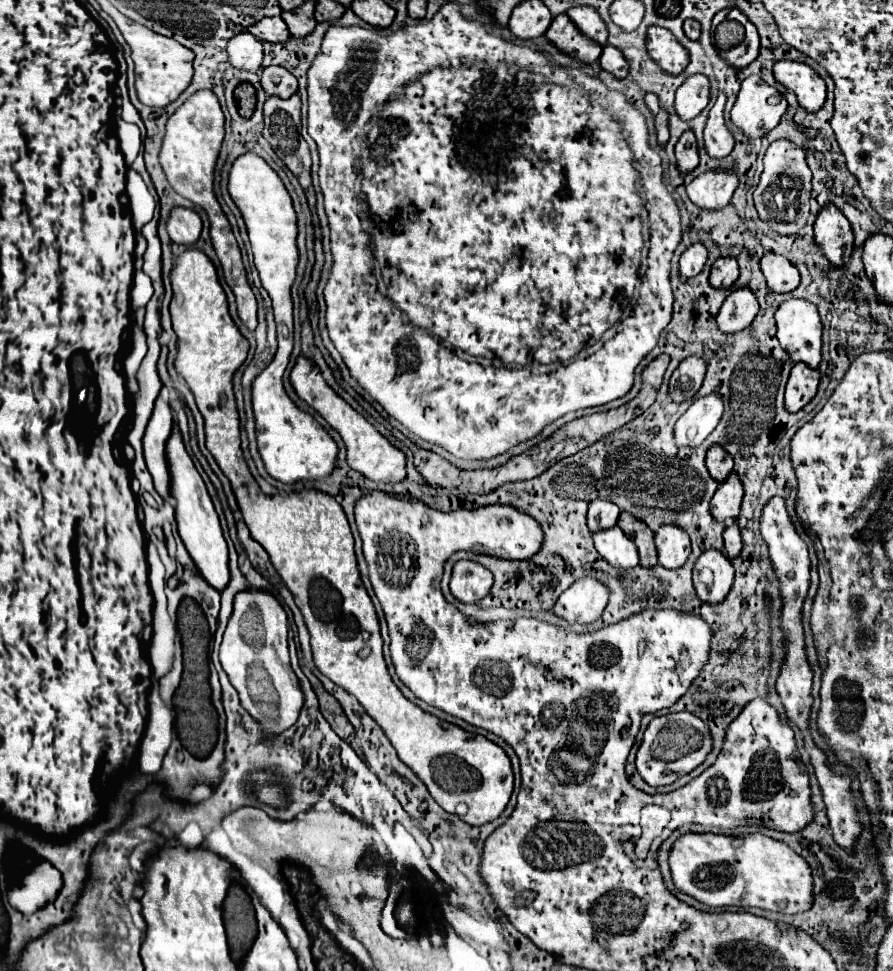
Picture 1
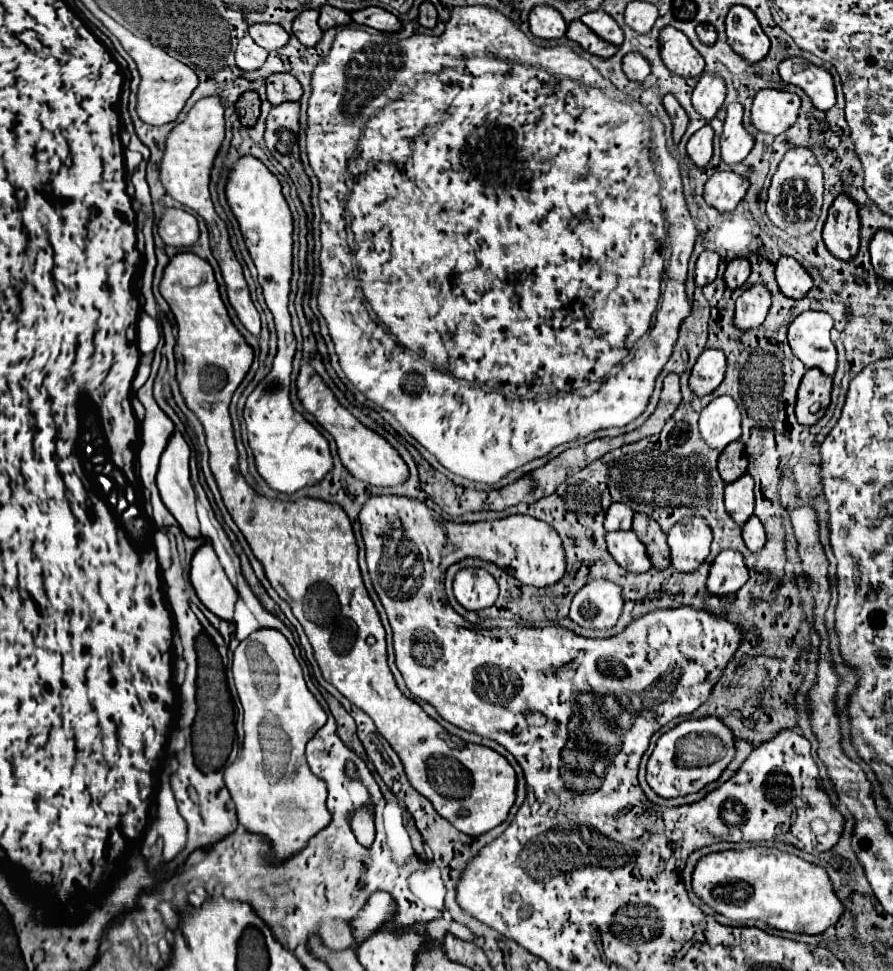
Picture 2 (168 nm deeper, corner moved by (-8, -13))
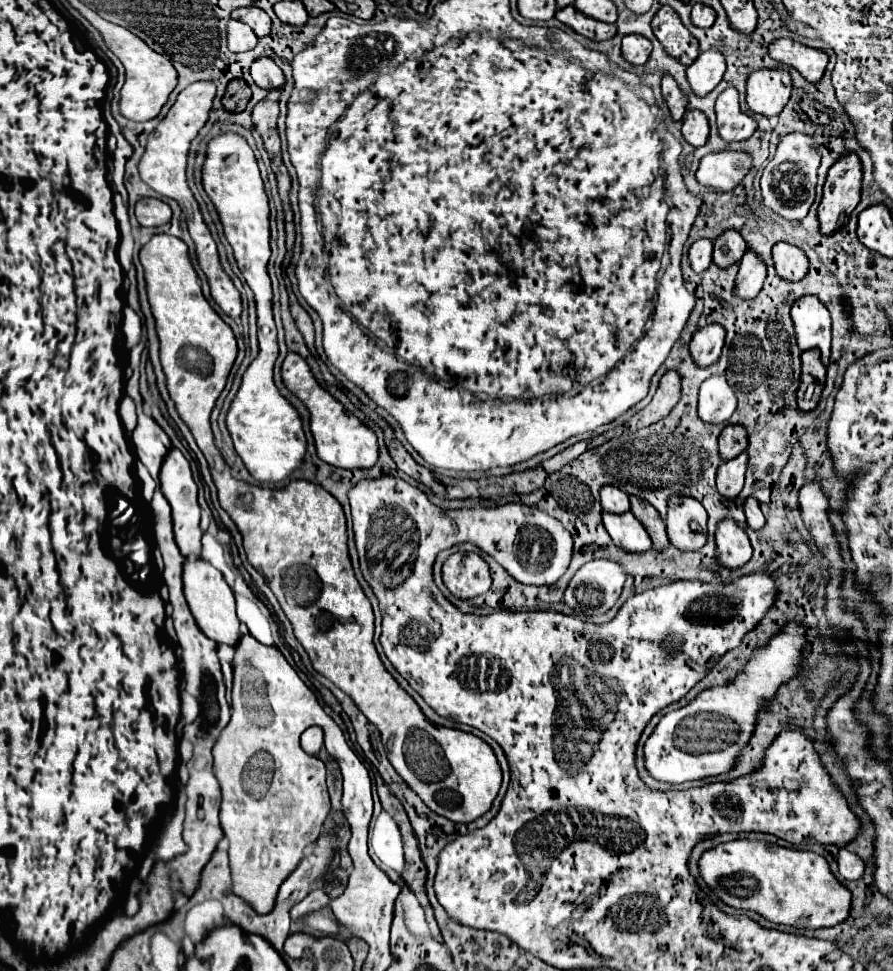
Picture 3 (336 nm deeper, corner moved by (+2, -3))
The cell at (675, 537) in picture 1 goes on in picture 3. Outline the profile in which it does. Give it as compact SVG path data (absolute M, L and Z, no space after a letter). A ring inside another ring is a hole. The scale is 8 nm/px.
M684 495L668 499L666 529L670 543L682 551L696 551L706 543L706 509L700 501Z

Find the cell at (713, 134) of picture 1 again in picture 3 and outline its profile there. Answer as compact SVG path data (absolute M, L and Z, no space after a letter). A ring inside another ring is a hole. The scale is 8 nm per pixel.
M728 87L718 95L716 117L718 117L720 137L728 143L748 139L758 127L752 117L742 113L738 103L738 91L734 87Z

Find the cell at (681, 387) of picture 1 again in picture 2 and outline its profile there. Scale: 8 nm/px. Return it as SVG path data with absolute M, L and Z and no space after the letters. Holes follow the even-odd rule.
M706 349L690 375L690 391L696 397L706 397L710 395L724 379L724 371L726 371L726 357L722 351L718 349Z

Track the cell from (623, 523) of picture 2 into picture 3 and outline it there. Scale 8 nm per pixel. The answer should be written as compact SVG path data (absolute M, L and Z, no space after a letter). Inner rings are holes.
M614 485L602 487L600 503L602 503L604 511L608 511L608 513L622 513L622 511L628 511L628 507L630 507L628 495Z

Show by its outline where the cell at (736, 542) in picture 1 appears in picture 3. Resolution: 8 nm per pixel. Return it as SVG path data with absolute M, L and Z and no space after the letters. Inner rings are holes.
M750 495L746 501L744 501L744 513L746 513L746 519L748 519L748 527L758 531L764 527L764 513L760 509L760 503L754 495Z

